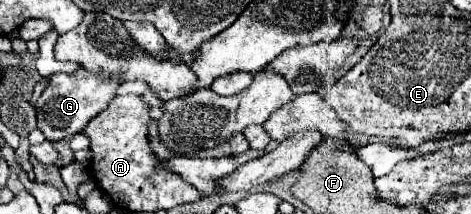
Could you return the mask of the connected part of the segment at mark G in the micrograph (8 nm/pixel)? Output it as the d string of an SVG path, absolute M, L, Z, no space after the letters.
M79 67L75 73L57 73L49 77L49 85L41 93L35 109L37 109L37 129L45 135L47 141L61 141L67 135L75 135L83 131L85 123L97 115L97 111L103 111L105 105L113 99L113 93L119 85L117 77L101 79L99 75L89 75L83 67Z

